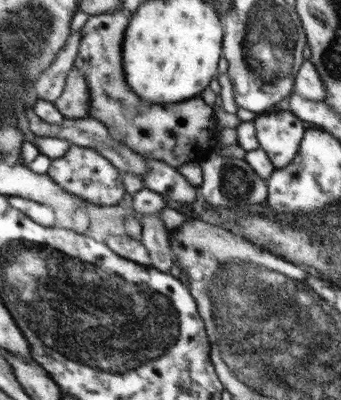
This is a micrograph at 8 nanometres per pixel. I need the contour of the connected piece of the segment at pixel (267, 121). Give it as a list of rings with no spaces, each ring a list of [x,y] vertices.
[[[290,111],[257,115],[252,122],[260,150],[270,157],[275,170],[293,163],[309,125]]]

